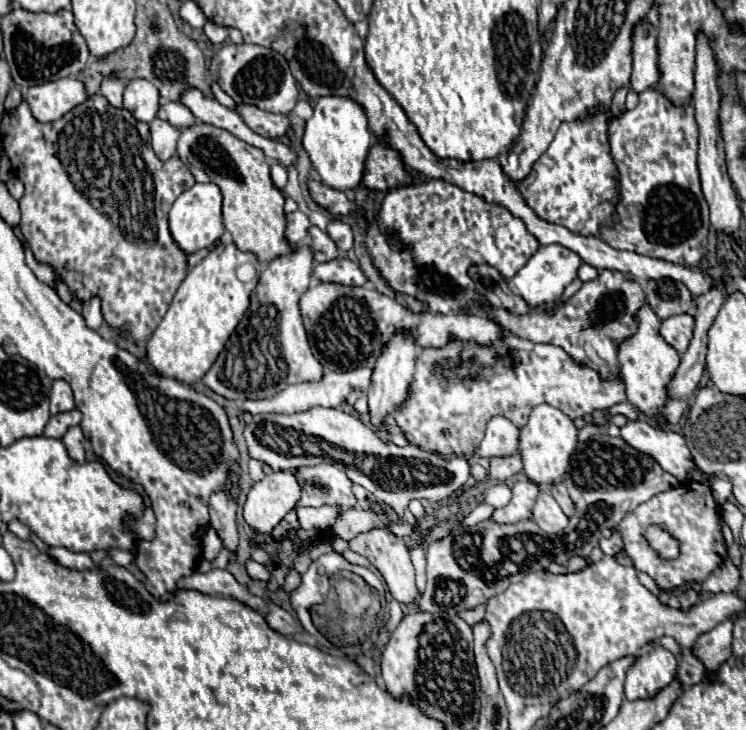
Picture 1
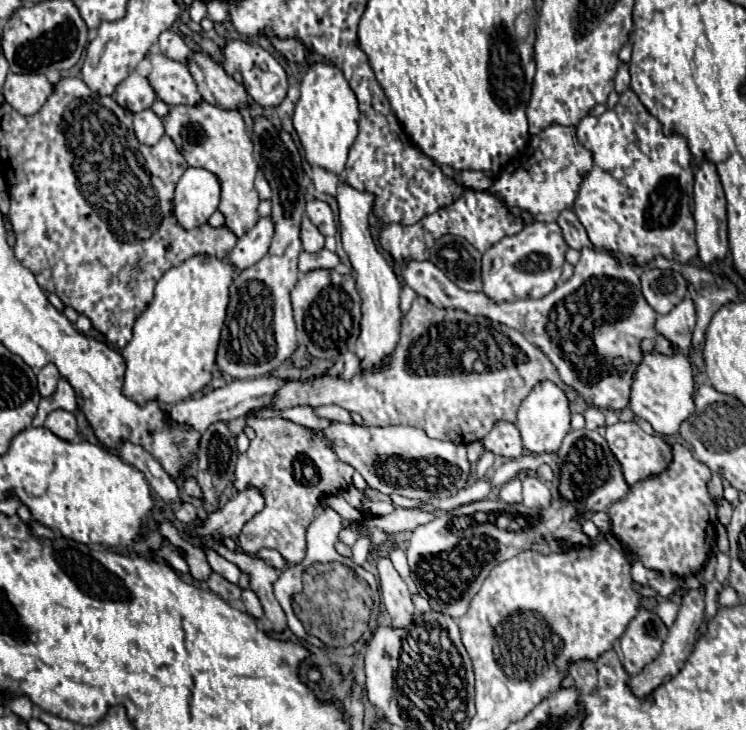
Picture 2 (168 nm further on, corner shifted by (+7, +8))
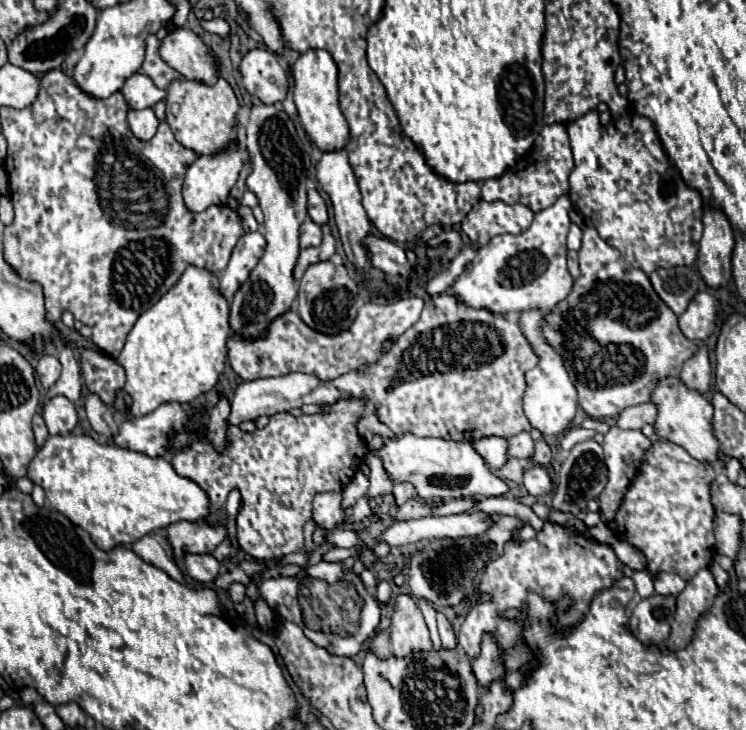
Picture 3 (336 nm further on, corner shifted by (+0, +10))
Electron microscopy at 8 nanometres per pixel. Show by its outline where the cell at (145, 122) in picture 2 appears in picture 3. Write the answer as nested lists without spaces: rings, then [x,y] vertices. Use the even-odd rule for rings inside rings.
[[[141,109],[141,111],[129,111],[127,115],[127,121],[129,121],[129,127],[133,131],[133,135],[137,139],[143,139],[143,141],[149,141],[153,139],[153,135],[157,133],[157,127],[159,127],[159,119],[155,117],[153,109]]]

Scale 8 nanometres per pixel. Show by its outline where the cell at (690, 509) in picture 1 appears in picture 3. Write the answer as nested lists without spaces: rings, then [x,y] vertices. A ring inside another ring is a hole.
[[[655,441],[647,451],[641,471],[625,493],[615,515],[617,535],[637,547],[647,557],[647,571],[677,573],[689,581],[699,569],[705,569],[713,557],[713,519],[711,479],[715,471],[703,461],[695,461],[683,447],[671,441]]]

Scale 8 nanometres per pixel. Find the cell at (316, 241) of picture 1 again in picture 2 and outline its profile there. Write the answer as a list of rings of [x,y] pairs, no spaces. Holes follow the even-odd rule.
[[[308,217],[302,219],[300,241],[302,241],[302,249],[308,251],[308,253],[316,253],[324,247],[324,235],[316,229],[316,225]]]

